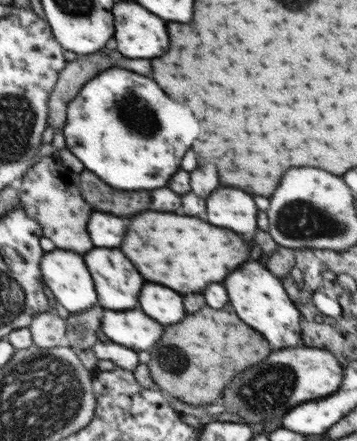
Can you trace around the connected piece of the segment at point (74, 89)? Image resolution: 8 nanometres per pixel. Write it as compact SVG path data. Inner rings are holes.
M96 51L96 54L81 55L65 64L48 101L46 124L54 130L54 134L64 128L68 103L78 94L78 90L98 72L112 66L112 58L108 54L110 52Z

